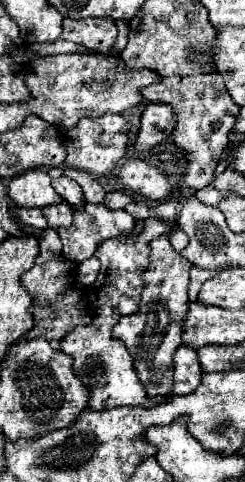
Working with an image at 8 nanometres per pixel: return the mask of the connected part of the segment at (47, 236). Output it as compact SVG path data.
M51 228L43 230L43 236L39 238L39 246L41 246L41 250L39 250L37 260L41 260L41 262L49 260L49 256L53 256L53 252L61 252L61 240L59 240L57 232Z

